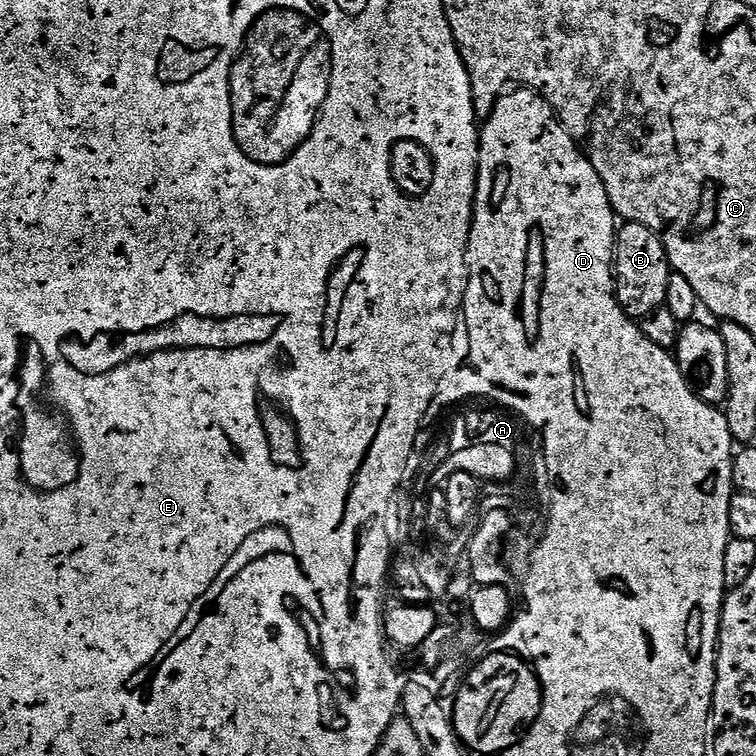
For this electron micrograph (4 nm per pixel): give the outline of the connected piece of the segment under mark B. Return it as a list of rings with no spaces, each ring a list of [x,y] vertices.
[[[625,223],[617,231],[614,279],[619,306],[628,317],[638,322],[665,305],[671,273],[671,264],[665,254],[664,243],[657,233],[652,233],[641,224],[630,223]]]

